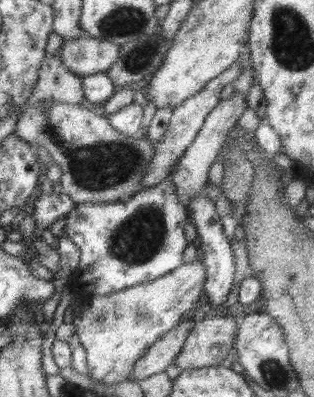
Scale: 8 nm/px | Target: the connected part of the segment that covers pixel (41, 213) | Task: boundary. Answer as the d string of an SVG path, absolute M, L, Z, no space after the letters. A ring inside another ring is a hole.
M43 191L34 200L33 216L36 219L39 229L49 229L52 223L57 223L64 215L75 209L74 202L69 195L61 192L57 195L54 192Z

